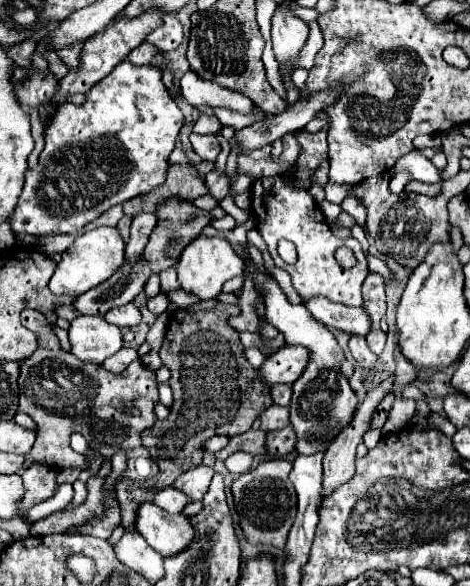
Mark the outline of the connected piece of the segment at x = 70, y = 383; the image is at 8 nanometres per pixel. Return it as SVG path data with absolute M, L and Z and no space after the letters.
M23 310L21 322L39 334L39 348L21 362L19 374L19 410L29 414L39 426L37 442L27 454L25 466L39 462L53 468L89 470L85 456L75 454L69 446L69 436L81 432L87 440L103 442L103 458L111 458L117 450L123 450L129 466L121 476L117 476L117 480L127 478L139 482L141 476L135 472L135 460L141 456L151 460L149 450L141 444L141 434L157 422L155 404L159 402L159 392L155 372L137 358L125 372L111 374L99 364L83 362L75 358L75 354L65 352L41 312Z

